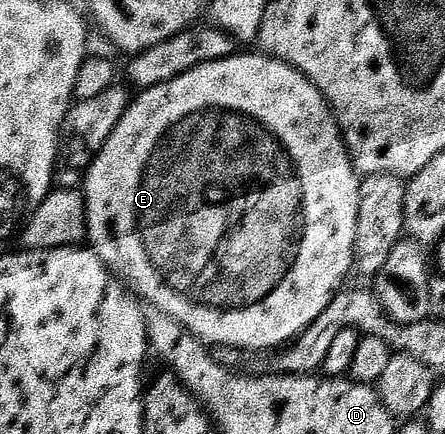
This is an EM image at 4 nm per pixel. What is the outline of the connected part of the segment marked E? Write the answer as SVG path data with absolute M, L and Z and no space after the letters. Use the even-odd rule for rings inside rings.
M237 52L226 60L202 64L170 80L170 84L158 84L158 88L139 91L131 99L122 120L118 120L100 155L92 161L82 183L84 207L88 210L87 241L92 241L91 249L113 275L137 299L166 312L166 316L174 321L181 322L201 342L212 346L235 346L241 352L275 351L291 343L328 307L330 300L344 284L344 278L353 269L360 191L360 181L352 167L343 134L320 89L290 64L269 58L263 52L255 53Z

